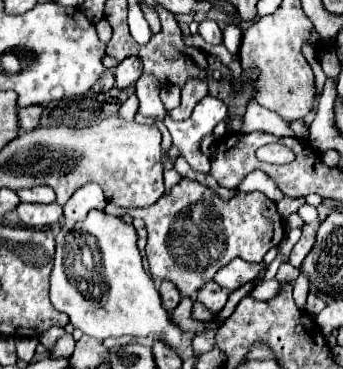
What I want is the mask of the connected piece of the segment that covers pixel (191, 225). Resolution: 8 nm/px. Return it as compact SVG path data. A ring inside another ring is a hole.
M182 178L168 196L162 196L156 204L144 208L123 208L132 218L141 218L146 222L148 230L148 244L146 244L146 258L148 258L148 268L154 280L170 280L178 286L180 294L184 298L194 296L206 282L214 278L214 274L226 266L234 258L244 258L252 262L262 262L264 254L272 248L278 246L282 240L282 218L276 210L276 204L266 198L262 192L240 192L232 200L222 202L218 194L206 186L202 186L196 180Z

